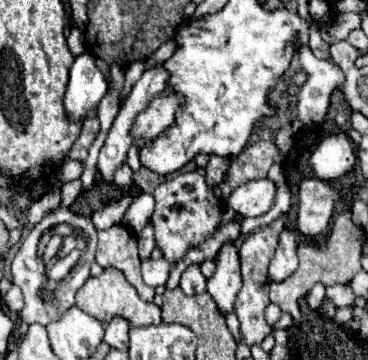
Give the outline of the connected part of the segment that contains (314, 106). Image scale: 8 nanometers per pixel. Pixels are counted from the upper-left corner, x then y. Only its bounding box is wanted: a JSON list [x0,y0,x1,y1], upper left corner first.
[298,47,344,125]

